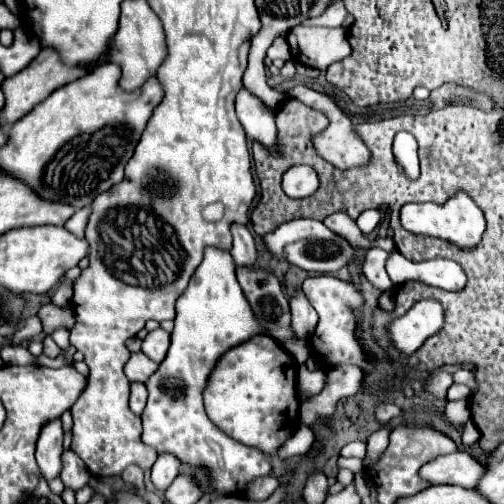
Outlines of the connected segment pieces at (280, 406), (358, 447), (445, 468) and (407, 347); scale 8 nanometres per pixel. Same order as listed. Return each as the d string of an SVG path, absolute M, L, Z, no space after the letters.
M268 334L252 336L230 348L212 368L204 388L204 406L210 420L230 438L272 456L298 424L296 368L294 358Z
M360 440L348 442L348 444L342 448L340 454L342 454L342 456L358 456L358 458L364 458L364 454L366 454L366 442L360 442Z
M452 452L438 456L420 468L420 478L430 486L436 484L458 484L462 488L474 488L484 474L484 466L478 464L468 452Z
M420 300L402 318L388 322L388 340L404 356L414 354L420 344L444 324L444 312L436 300Z

